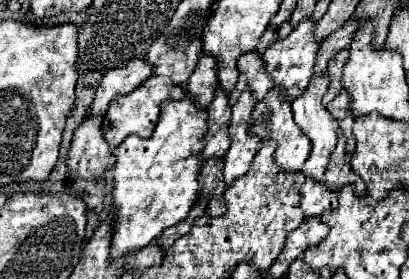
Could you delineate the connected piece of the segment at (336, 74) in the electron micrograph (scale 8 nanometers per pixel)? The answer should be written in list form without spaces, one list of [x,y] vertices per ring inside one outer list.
[[[345,48],[345,50],[339,50],[339,52],[329,60],[331,84],[329,84],[327,94],[323,96],[323,102],[325,102],[325,104],[329,104],[329,102],[337,96],[337,92],[343,88],[343,66],[345,66],[347,60],[349,60],[349,50],[347,50],[347,48]]]

